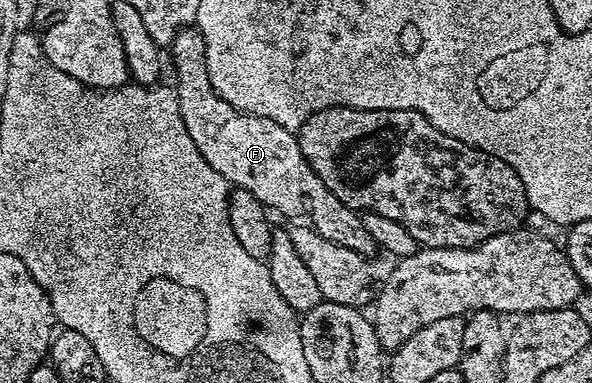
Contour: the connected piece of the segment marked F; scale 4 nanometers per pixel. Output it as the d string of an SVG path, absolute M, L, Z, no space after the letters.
M189 27L181 31L172 40L170 52L172 52L172 65L176 68L174 88L178 107L182 111L182 123L186 123L190 139L194 139L194 147L202 151L202 159L206 159L206 163L210 163L210 167L214 167L214 171L218 171L218 175L222 175L222 179L226 179L229 186L250 191L250 195L254 195L254 199L258 199L258 203L262 203L265 210L277 209L284 217L296 217L292 219L307 223L318 235L322 235L322 239L330 239L330 243L338 243L338 247L350 247L350 251L358 251L365 255L371 254L370 251L377 248L374 239L362 227L360 213L346 207L346 203L342 203L338 195L329 191L326 183L322 183L322 179L314 175L310 163L306 163L302 155L300 142L293 130L274 123L274 119L262 119L258 115L238 111L230 107L226 99L217 95L210 83L204 40L199 29Z

